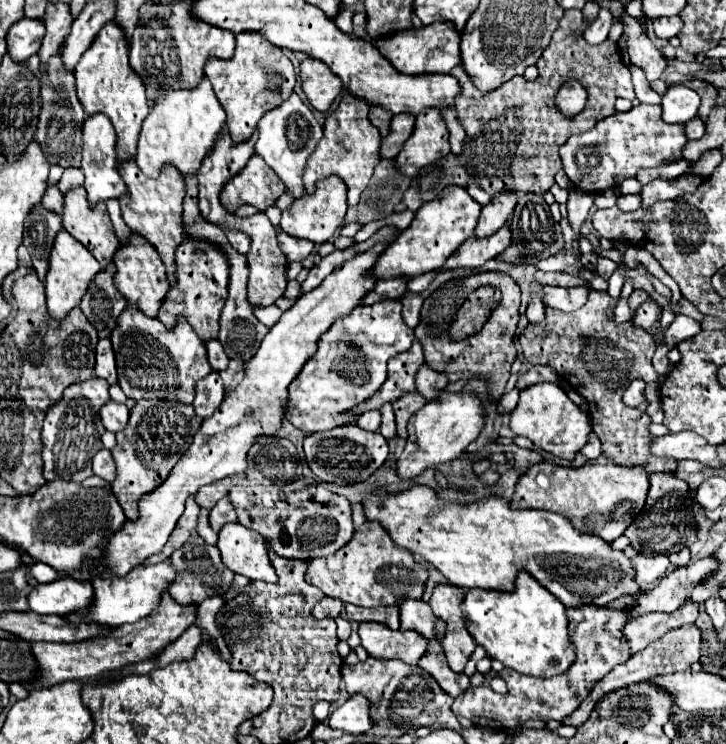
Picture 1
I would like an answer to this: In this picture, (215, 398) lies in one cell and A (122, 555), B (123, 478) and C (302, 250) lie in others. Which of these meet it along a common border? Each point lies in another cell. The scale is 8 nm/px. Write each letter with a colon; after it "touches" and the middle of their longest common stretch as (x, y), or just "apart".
A: touches (215, 410)
B: touches (195, 412)
C: apart

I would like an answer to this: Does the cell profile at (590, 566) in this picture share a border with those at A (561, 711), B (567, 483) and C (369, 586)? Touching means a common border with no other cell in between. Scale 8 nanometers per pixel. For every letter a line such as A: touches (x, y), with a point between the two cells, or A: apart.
A: touches (598, 606)
B: touches (563, 516)
C: touches (396, 544)

